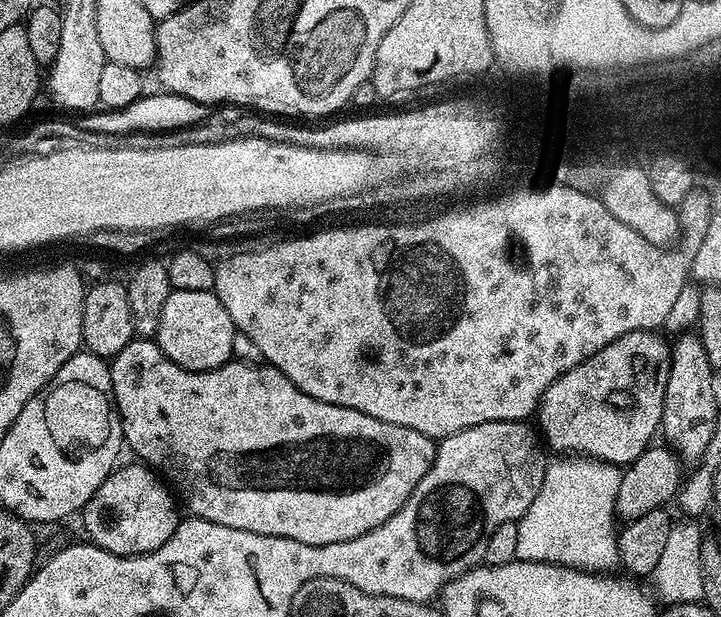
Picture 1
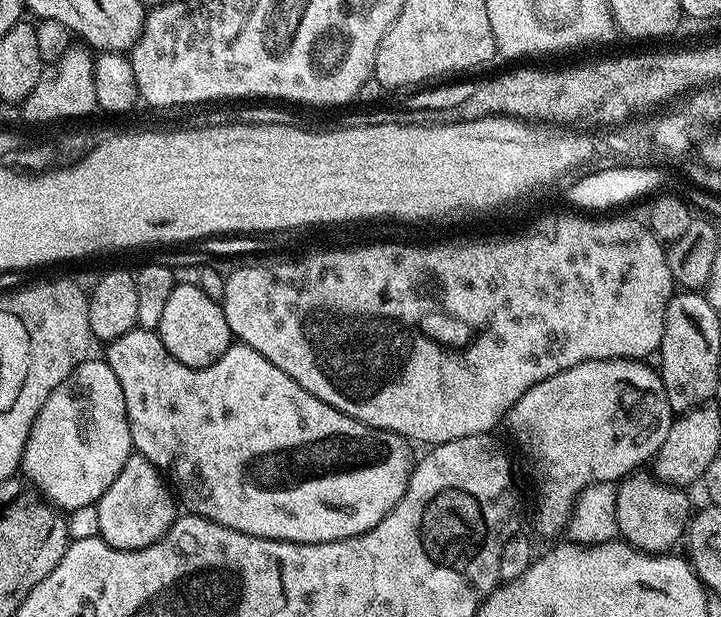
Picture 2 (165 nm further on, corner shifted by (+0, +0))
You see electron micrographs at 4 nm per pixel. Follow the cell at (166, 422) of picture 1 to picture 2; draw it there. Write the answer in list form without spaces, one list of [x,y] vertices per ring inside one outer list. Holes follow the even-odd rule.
[[[137,326],[122,334],[122,338],[107,341],[106,348],[108,348],[106,359],[110,370],[114,370],[118,382],[122,382],[122,394],[126,398],[126,414],[133,449],[139,455],[145,456],[155,468],[160,469],[161,473],[172,472],[175,495],[179,497],[182,504],[184,499],[184,504],[188,507],[185,509],[189,513],[204,516],[207,520],[218,522],[230,530],[261,536],[267,540],[288,540],[291,544],[321,544],[345,540],[378,526],[378,522],[382,522],[382,518],[386,518],[386,514],[394,510],[394,506],[406,490],[414,460],[413,457],[408,457],[409,445],[405,437],[381,428],[371,428],[368,424],[358,422],[353,416],[347,416],[334,406],[314,398],[314,394],[302,390],[302,386],[298,386],[298,382],[294,382],[290,374],[282,374],[282,370],[278,370],[274,362],[262,358],[262,354],[258,354],[258,350],[250,346],[239,342],[233,343],[232,347],[226,350],[226,354],[218,358],[218,362],[205,368],[191,368],[173,358],[170,350],[166,350],[166,346],[155,331]]]

